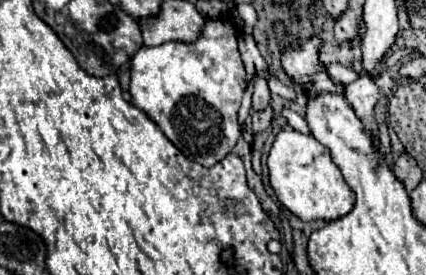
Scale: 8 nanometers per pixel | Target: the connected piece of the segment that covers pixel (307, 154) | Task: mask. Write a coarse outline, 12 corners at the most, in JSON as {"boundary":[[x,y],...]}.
{"boundary":[[281,130],[267,156],[277,200],[335,220],[355,196],[329,150]]}

